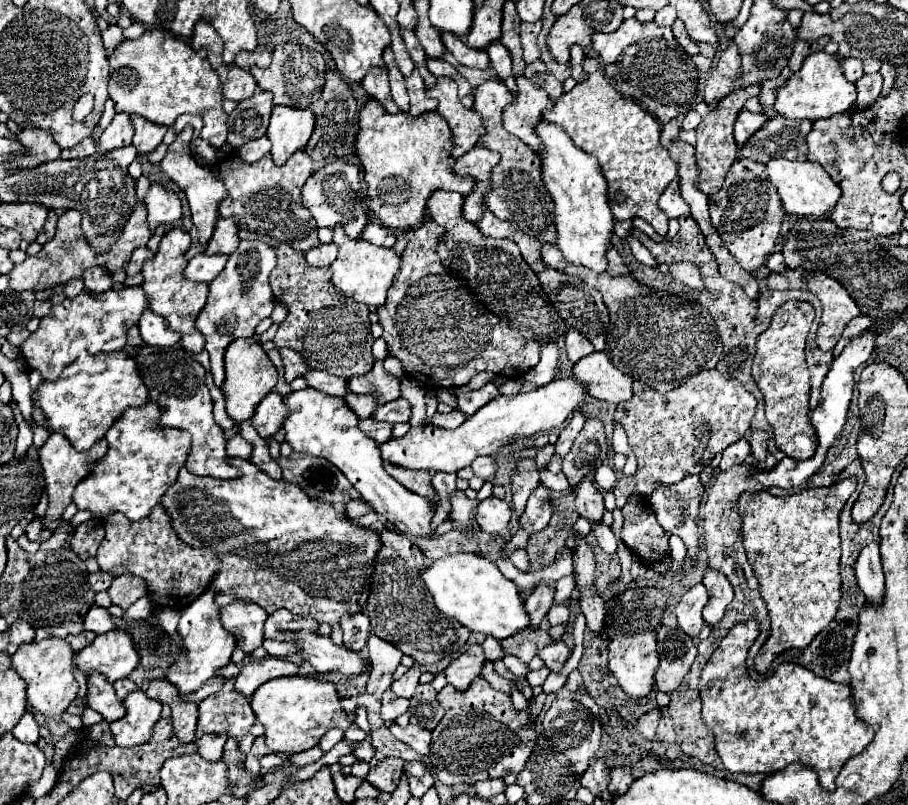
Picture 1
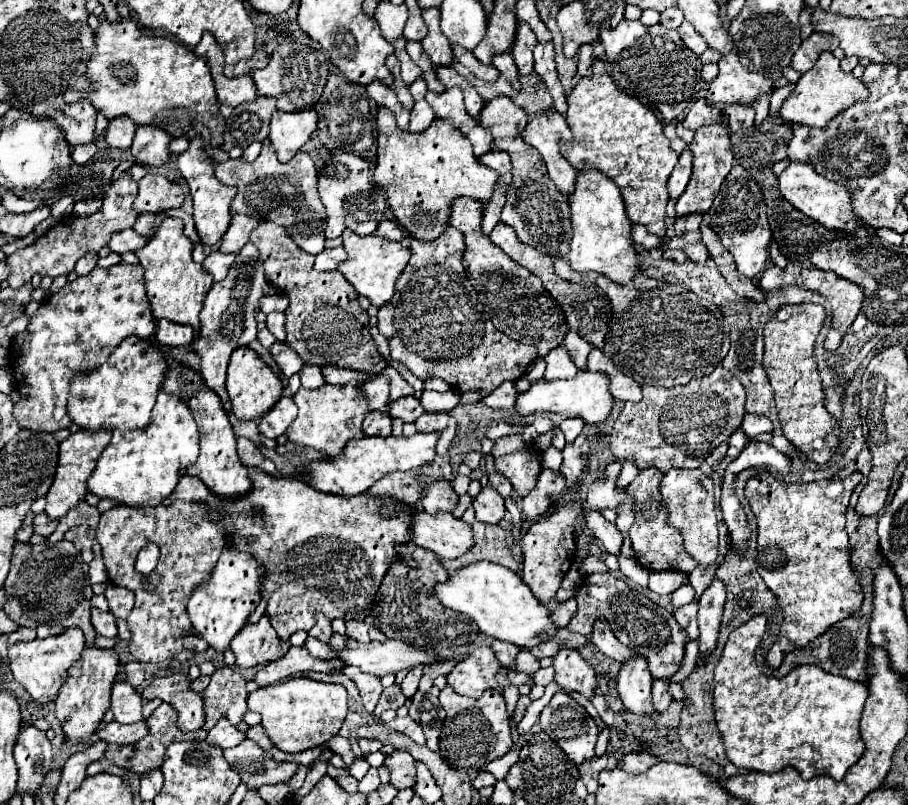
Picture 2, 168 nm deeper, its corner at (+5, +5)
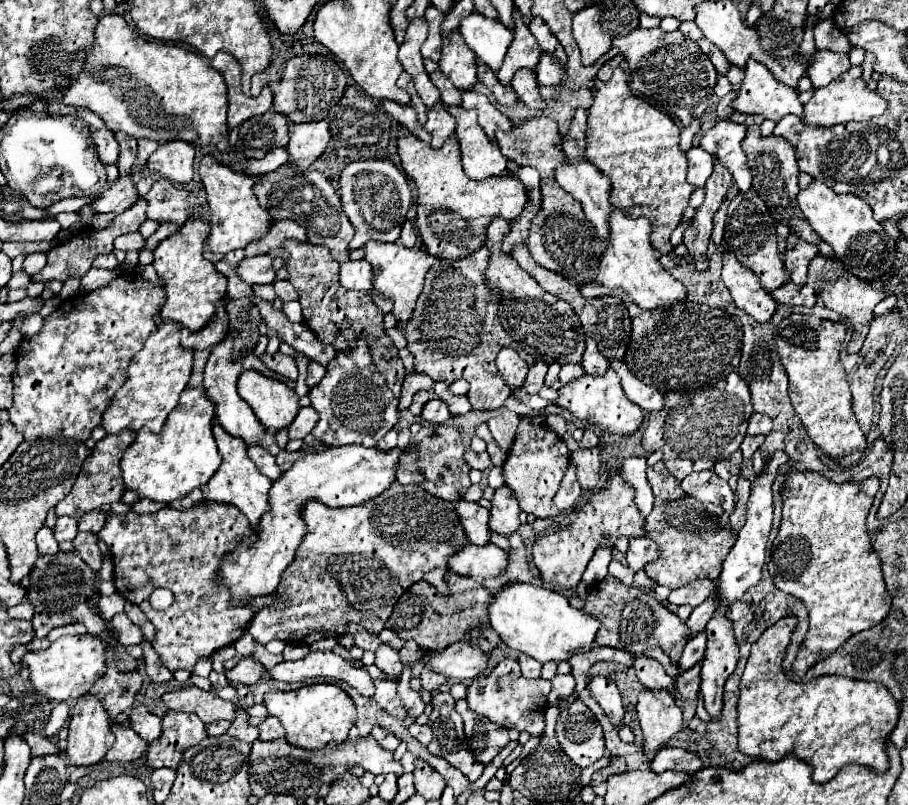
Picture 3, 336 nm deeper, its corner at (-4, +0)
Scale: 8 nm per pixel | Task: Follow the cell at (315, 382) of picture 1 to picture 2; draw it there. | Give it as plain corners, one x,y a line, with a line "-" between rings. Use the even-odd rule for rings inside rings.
305,364
305,366
301,368
299,376
301,376
301,384
303,384
305,388
319,388
319,386
325,384
325,378
323,378
323,374
321,374
321,370
319,370
317,366

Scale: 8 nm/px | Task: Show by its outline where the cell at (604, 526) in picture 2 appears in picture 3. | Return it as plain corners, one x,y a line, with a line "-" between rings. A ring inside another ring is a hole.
630,537
626,551
626,563
632,571
640,571
650,559
658,557
658,545
646,537

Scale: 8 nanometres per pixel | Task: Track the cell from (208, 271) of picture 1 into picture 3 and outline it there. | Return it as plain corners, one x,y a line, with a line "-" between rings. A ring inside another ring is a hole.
256,255
256,257
246,257
238,263
236,267
238,277
248,283
248,285
264,285
264,283
274,283
274,271
272,271
272,257
270,255

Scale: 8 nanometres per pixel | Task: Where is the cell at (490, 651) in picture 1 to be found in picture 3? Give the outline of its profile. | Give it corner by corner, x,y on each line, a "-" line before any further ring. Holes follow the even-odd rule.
520,653
518,655
518,663
520,663
520,669
522,669
522,675
528,677
528,679
536,679
540,677
540,669
542,669
542,663
538,663
536,659

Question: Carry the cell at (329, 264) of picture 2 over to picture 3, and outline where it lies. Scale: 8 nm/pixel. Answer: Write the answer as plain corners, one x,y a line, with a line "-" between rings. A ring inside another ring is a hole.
364,259
340,263
340,273
338,275
340,275
340,285
344,289
372,291
372,283
370,283
370,263
366,263

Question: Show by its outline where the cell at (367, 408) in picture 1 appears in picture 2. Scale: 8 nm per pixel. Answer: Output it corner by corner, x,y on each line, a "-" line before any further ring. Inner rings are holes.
379,376
373,380
367,380
361,384
361,390
369,402
371,410
379,410
379,412
387,412
389,406
389,378

